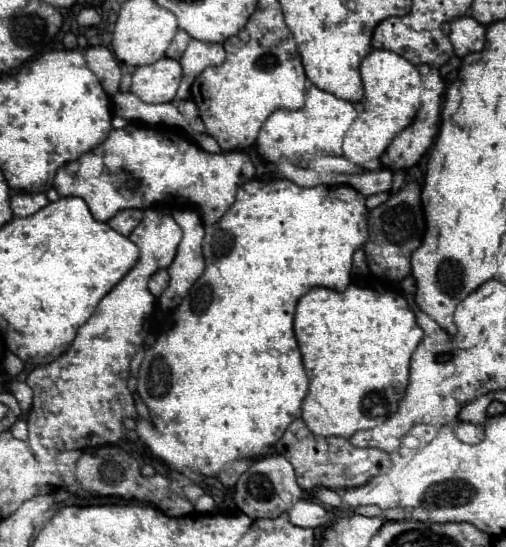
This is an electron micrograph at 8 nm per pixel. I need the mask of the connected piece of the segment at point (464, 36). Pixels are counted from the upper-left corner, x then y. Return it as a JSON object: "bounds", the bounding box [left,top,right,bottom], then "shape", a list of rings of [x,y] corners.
{"bounds":[450,16,486,58],"shape":[[[464,16],[464,18],[458,18],[458,20],[452,20],[450,22],[450,40],[454,44],[454,54],[456,58],[464,58],[466,54],[470,52],[480,52],[486,44],[484,40],[484,26],[478,24],[474,18],[470,16]]]}

